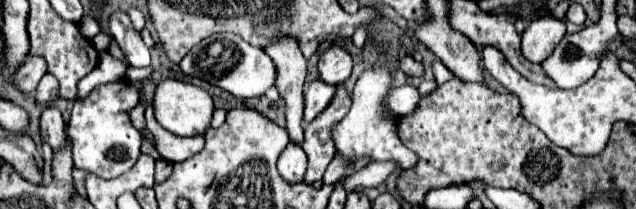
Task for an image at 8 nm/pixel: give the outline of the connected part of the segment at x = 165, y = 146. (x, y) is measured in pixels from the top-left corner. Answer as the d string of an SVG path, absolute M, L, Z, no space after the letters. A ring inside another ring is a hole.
M151 105L145 109L145 121L147 121L147 129L155 135L157 139L157 151L161 153L161 157L169 163L177 163L177 161L185 161L189 157L193 157L195 153L199 153L205 145L205 137L203 135L195 135L195 137L177 137L173 133L169 133L167 129L163 129L151 111Z

